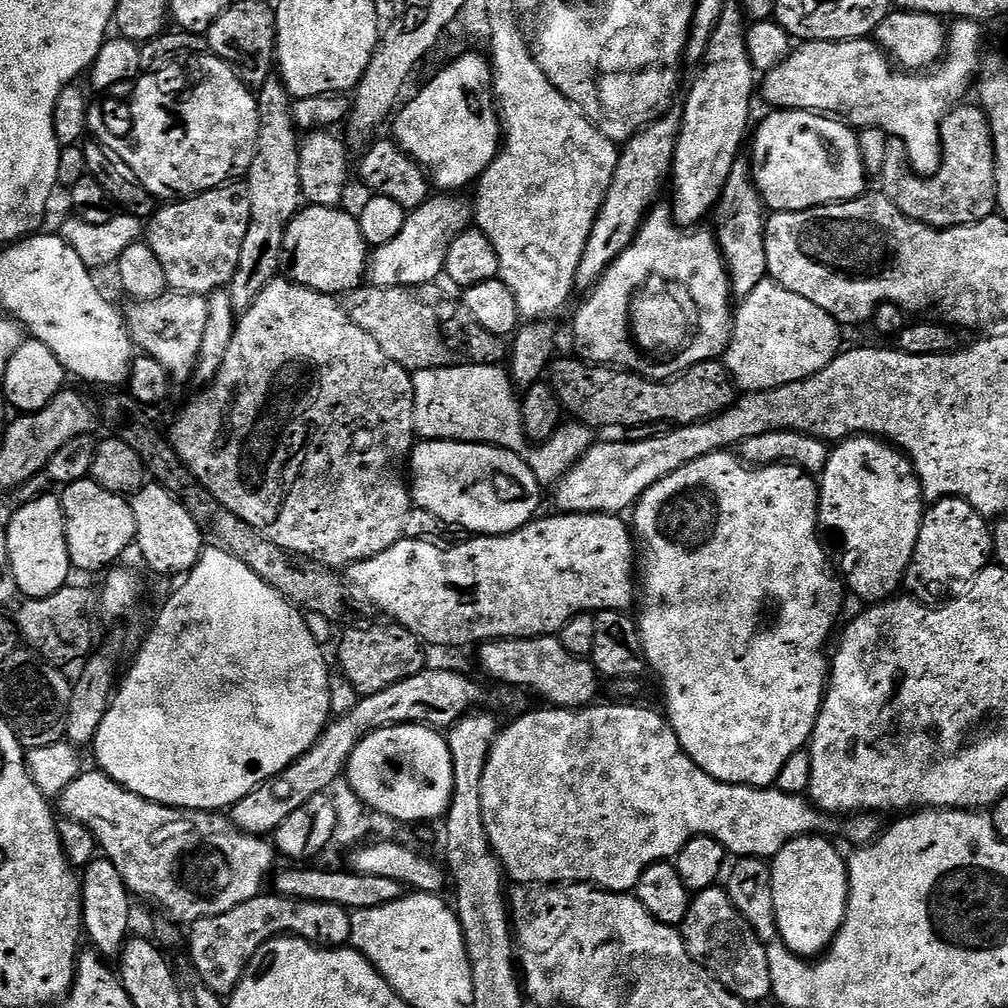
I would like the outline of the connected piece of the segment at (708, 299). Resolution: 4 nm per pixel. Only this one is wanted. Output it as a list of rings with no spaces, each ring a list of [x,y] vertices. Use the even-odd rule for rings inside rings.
[[[653,207],[645,216],[644,224],[632,240],[631,246],[622,250],[618,258],[614,258],[600,281],[592,285],[585,295],[589,296],[577,310],[576,321],[572,324],[572,340],[576,343],[575,355],[579,359],[587,360],[589,364],[635,370],[653,380],[663,381],[673,373],[687,372],[689,368],[701,364],[704,360],[715,360],[724,356],[732,338],[734,297],[728,268],[724,264],[724,256],[720,253],[715,231],[708,229],[707,232],[707,227],[704,226],[685,230],[673,218],[671,207],[660,207]],[[651,276],[657,276],[660,280],[673,280],[674,283],[681,284],[690,295],[700,296],[696,300],[696,308],[694,304],[695,315],[696,312],[700,315],[697,320],[695,317],[694,324],[700,329],[697,332],[695,329],[688,343],[671,357],[673,372],[668,362],[647,364],[644,361],[647,359],[632,339],[630,305],[634,299],[633,294],[639,293]]]

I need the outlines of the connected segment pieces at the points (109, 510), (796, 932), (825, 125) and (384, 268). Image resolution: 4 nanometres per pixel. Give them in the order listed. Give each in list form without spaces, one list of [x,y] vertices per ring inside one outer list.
[[[89,478],[63,485],[59,498],[66,526],[66,546],[77,573],[103,573],[115,565],[112,563],[128,547],[131,549],[135,545],[138,525],[134,523],[134,510],[129,497],[106,490]]]
[[[809,834],[807,836],[799,836],[796,840],[788,841],[777,856],[771,857],[770,867],[772,870],[772,885],[774,886],[774,910],[776,911],[776,925],[780,931],[779,939],[784,943],[795,956],[805,958],[816,958],[828,951],[832,946],[832,939],[840,932],[840,927],[844,925],[844,915],[848,909],[848,862],[845,853],[840,853],[834,845],[828,840],[823,840],[823,835]]]
[[[772,110],[769,113],[757,128],[755,125],[750,140],[752,180],[764,199],[765,209],[797,212],[865,195],[860,137],[845,121],[818,112]]]
[[[436,194],[429,198],[426,203],[421,204],[418,208],[413,208],[408,212],[408,220],[402,226],[402,234],[398,234],[398,238],[394,238],[394,242],[386,242],[381,248],[375,249],[370,256],[370,280],[377,288],[401,288],[402,286],[419,286],[420,284],[431,284],[441,279],[444,271],[444,263],[446,262],[446,254],[450,250],[450,242],[454,242],[454,238],[458,238],[458,234],[469,231],[470,225],[474,220],[474,204],[471,199],[463,200],[460,194]]]

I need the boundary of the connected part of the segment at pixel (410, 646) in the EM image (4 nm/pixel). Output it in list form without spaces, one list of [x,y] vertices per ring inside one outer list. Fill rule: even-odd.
[[[384,623],[388,624],[372,624],[369,628],[349,627],[349,632],[341,638],[340,649],[336,652],[336,660],[340,663],[339,671],[361,696],[369,696],[386,686],[394,686],[394,682],[410,678],[426,667],[426,648],[421,640],[401,624]]]

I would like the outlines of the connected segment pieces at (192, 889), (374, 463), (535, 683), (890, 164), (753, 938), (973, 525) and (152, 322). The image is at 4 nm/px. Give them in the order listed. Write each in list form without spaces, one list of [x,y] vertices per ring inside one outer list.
[[[99,770],[81,771],[77,779],[58,797],[58,812],[63,819],[82,822],[94,834],[99,851],[122,874],[129,893],[144,900],[157,900],[173,921],[191,926],[196,920],[221,916],[242,902],[265,891],[264,879],[277,867],[278,853],[267,839],[251,836],[232,825],[219,811],[201,812],[194,808],[165,808],[152,800],[126,790]]]
[[[277,278],[269,282],[266,290],[254,298],[245,312],[239,313],[234,338],[230,342],[230,350],[226,350],[226,362],[222,362],[222,370],[218,370],[216,379],[201,391],[204,393],[193,404],[185,406],[184,413],[172,428],[170,443],[185,468],[222,507],[242,518],[242,522],[254,526],[254,530],[274,542],[274,546],[282,546],[282,550],[291,552],[293,556],[304,556],[326,568],[344,570],[349,564],[374,558],[374,554],[382,554],[382,550],[390,550],[390,546],[404,539],[406,514],[410,514],[414,506],[410,484],[406,479],[406,469],[417,439],[412,377],[413,373],[407,368],[398,366],[398,362],[382,354],[382,346],[378,346],[378,342],[374,342],[374,338],[370,338],[362,326],[354,326],[337,297],[293,284],[287,278]]]
[[[511,636],[508,640],[486,640],[479,645],[480,668],[496,682],[516,690],[537,692],[558,708],[586,708],[597,699],[601,677],[591,659],[570,654],[555,636]]]
[[[965,102],[953,107],[940,124],[940,168],[933,176],[927,178],[917,176],[912,169],[908,148],[901,140],[889,139],[886,166],[882,166],[878,177],[882,182],[885,196],[902,210],[908,220],[917,220],[931,228],[957,228],[974,222],[982,222],[986,217],[996,212],[996,191],[994,190],[994,142],[990,134],[990,126],[986,114],[975,103]]]
[[[713,886],[693,897],[684,923],[680,926],[680,933],[690,958],[714,974],[714,978],[718,978],[718,982],[722,982],[730,994],[745,1000],[749,1006],[756,1006],[772,996],[768,949],[758,934],[754,934],[750,922],[738,914],[723,887]]]
[[[947,496],[944,500],[935,501],[925,511],[924,521],[918,530],[918,542],[914,546],[914,554],[910,566],[904,575],[903,587],[909,588],[911,595],[921,604],[940,606],[949,600],[964,595],[968,591],[973,580],[983,568],[989,567],[993,559],[992,528],[989,521],[981,516],[970,502],[960,500],[956,496]]]
[[[169,290],[163,296],[153,300],[132,302],[129,305],[129,308],[126,308],[126,323],[128,332],[132,336],[133,345],[143,355],[152,356],[158,362],[162,362],[162,366],[166,366],[168,375],[172,377],[173,381],[180,382],[180,380],[186,379],[187,376],[189,379],[193,375],[198,350],[202,346],[202,334],[205,333],[205,320],[208,317],[205,297],[187,296],[181,292]]]

